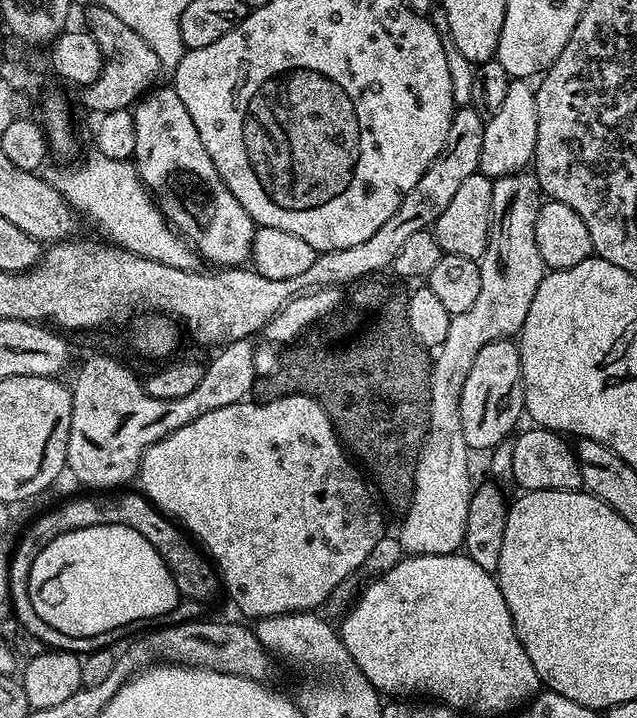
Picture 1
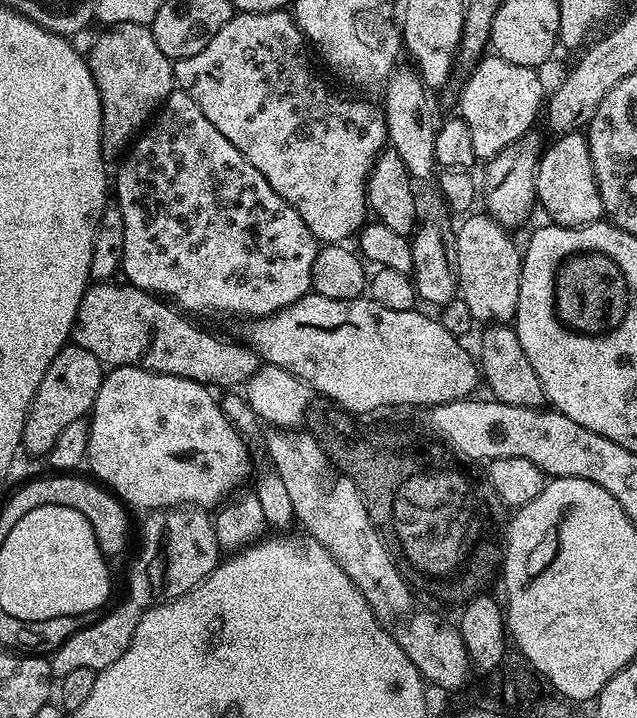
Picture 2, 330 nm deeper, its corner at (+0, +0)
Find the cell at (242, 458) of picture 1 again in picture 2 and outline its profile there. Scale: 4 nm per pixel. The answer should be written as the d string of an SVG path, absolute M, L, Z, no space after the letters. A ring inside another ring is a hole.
M134 365L113 367L100 384L88 420L86 464L92 467L91 475L133 509L169 510L195 506L212 510L223 505L233 495L234 489L240 486L235 484L242 483L248 476L249 445L229 413L227 416L220 409L219 402L212 395L211 387L185 376L152 372Z

